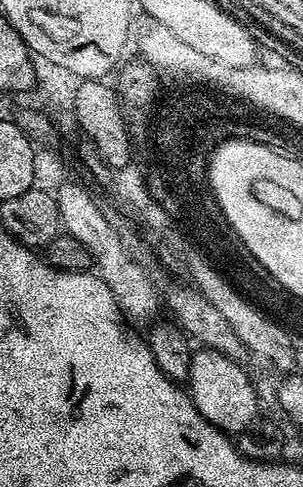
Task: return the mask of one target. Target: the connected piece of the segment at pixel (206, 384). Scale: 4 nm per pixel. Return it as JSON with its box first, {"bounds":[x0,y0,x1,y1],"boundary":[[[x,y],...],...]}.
{"bounds":[186,347,258,435],"boundary":[[[200,347],[193,352],[186,389],[196,410],[211,425],[229,435],[237,435],[243,429],[250,428],[252,420],[258,417],[254,387],[246,370],[239,362],[218,350]]]}

